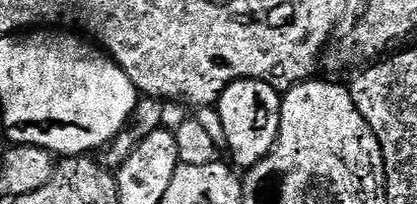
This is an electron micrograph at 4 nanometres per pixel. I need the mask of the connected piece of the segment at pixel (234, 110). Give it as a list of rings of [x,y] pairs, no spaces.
[[[239,80],[226,86],[223,99],[226,148],[232,151],[232,156],[241,164],[241,169],[247,170],[271,150],[278,138],[281,93],[266,80]]]

